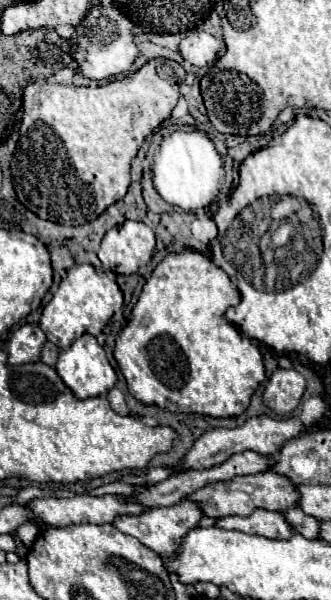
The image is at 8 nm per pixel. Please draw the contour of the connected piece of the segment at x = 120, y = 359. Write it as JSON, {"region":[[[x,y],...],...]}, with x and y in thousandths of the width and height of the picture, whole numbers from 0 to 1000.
{"region":[[[556,415],[544,422],[508,422],[459,452],[459,462],[435,472],[429,488],[417,495],[417,505],[399,515],[399,532],[387,535],[387,542],[363,552],[363,558],[350,562],[350,578],[344,578],[344,598],[363,612],[363,618],[375,622],[381,635],[387,635],[387,652],[393,658],[405,658],[417,668],[447,672],[447,675],[477,675],[489,682],[508,682],[520,688],[610,688],[610,692],[634,692],[634,695],[713,695],[725,688],[743,685],[743,678],[755,675],[755,662],[767,655],[767,648],[798,635],[798,605],[792,605],[792,592],[779,585],[779,578],[761,572],[761,565],[731,562],[707,542],[695,542],[677,528],[683,515],[713,508],[713,502],[725,502],[725,488],[713,482],[713,475],[695,468],[695,462],[683,458],[683,452],[671,452],[665,445],[653,445],[622,425],[580,418],[580,415]]]}

